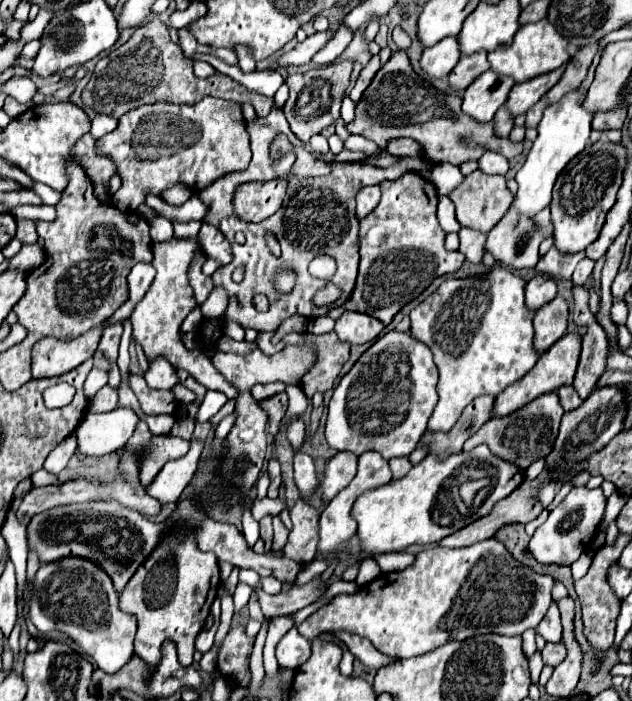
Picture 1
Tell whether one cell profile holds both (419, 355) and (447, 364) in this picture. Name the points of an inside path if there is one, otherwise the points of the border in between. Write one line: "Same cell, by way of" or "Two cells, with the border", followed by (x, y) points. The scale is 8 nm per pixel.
Two cells, with the border (409, 332), (412, 339), (420, 341), (421, 344), (430, 349), (439, 373), (437, 384), (439, 399), (428, 421), (427, 430)

